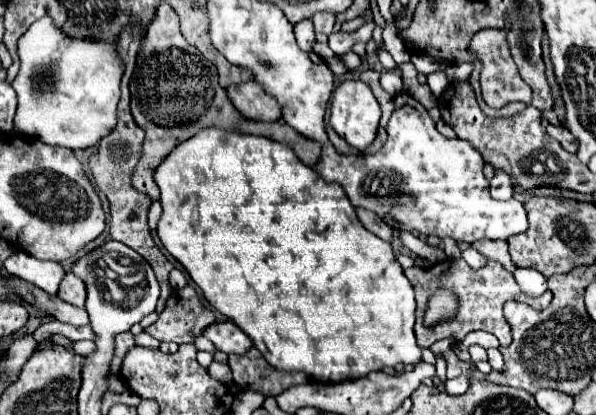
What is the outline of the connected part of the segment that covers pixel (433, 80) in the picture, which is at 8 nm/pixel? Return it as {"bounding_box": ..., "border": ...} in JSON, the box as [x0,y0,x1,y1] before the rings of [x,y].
{"bounding_box":[427,72,450,92],"border":[[[435,72],[433,74],[430,74],[427,77],[427,80],[428,80],[428,85],[434,86],[436,92],[443,91],[444,87],[450,85],[450,82],[448,81],[444,72]]]}

